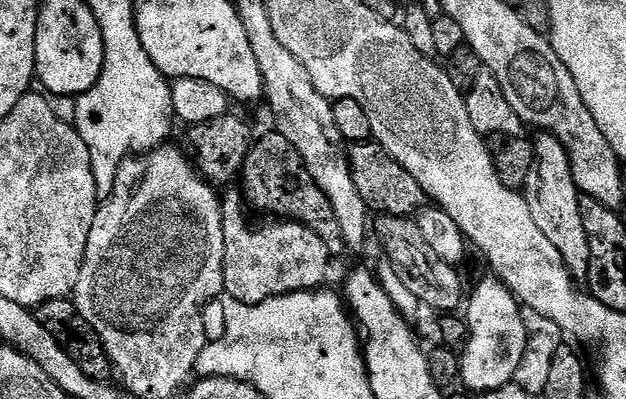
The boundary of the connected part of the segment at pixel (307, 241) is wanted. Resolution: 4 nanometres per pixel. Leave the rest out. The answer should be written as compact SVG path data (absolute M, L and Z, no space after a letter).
M239 190L230 192L228 196L225 194L220 208L222 209L222 233L224 234L224 295L227 298L246 305L258 305L262 301L279 295L315 291L325 286L324 278L328 275L330 256L326 245L322 245L318 233L306 229L306 225L301 223L287 221L251 223L248 220L246 200Z

